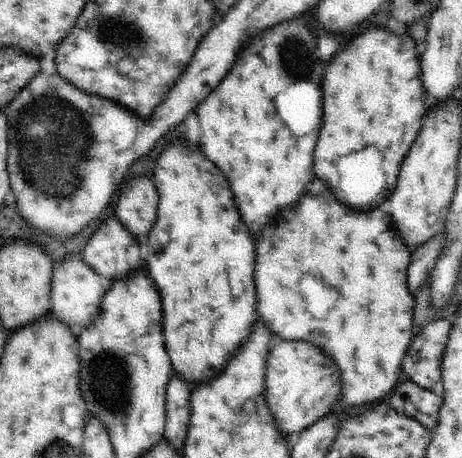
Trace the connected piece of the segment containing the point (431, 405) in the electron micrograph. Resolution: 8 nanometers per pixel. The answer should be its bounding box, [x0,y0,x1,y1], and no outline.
[390,378,442,431]

